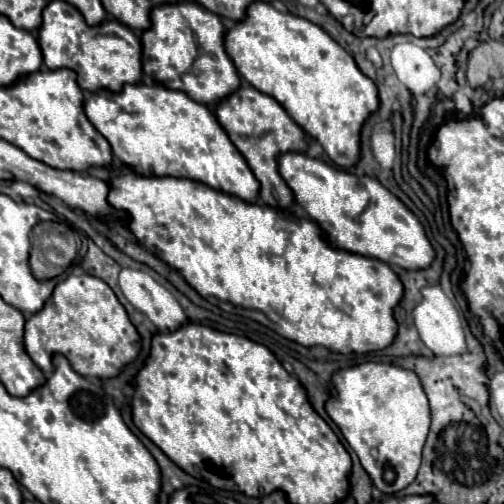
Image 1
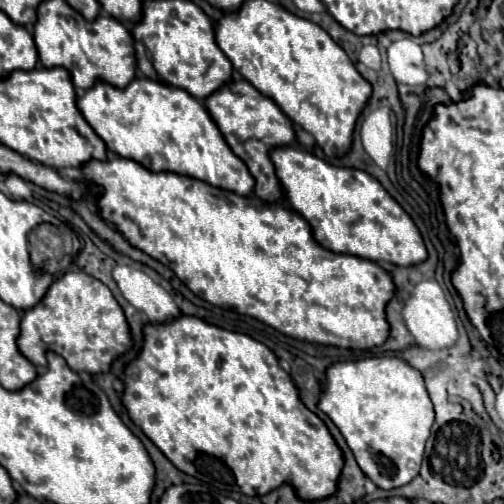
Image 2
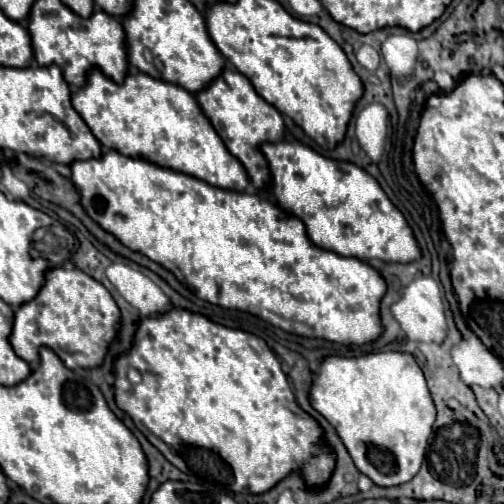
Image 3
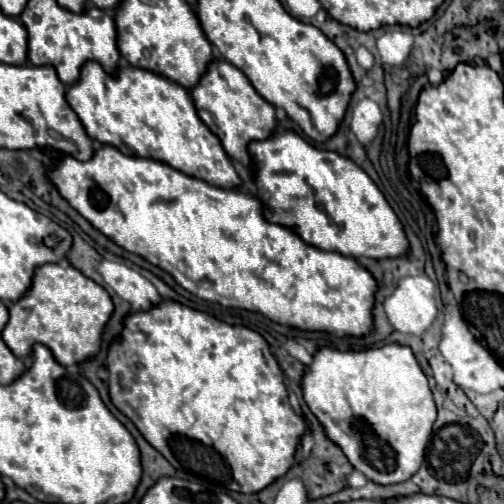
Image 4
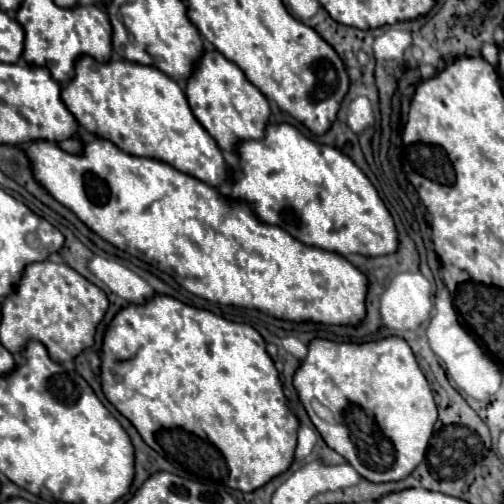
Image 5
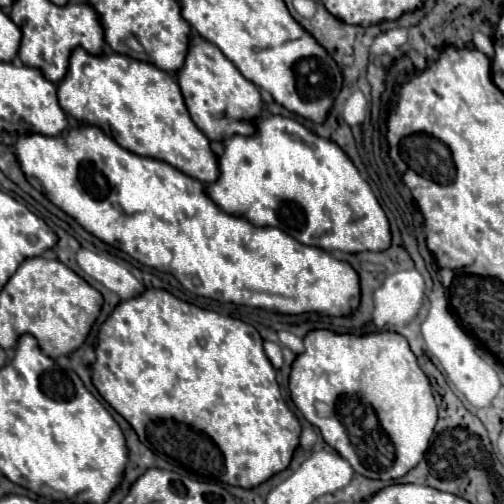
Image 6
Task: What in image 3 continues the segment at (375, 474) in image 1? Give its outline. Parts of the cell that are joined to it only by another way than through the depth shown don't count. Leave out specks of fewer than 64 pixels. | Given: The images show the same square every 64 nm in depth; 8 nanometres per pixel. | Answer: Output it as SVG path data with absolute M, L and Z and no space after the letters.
M372 352L364 356L326 356L314 380L310 384L310 404L316 412L320 412L328 424L336 430L340 440L344 442L348 454L352 456L356 468L366 474L378 486L396 486L412 480L412 476L420 470L428 446L428 438L432 434L432 424L436 420L436 408L432 396L426 386L426 378L412 360L408 352Z

